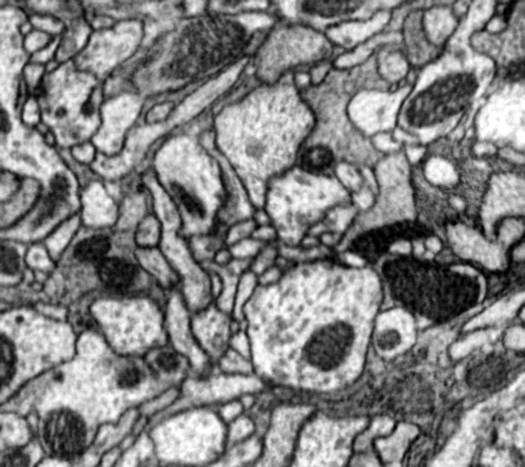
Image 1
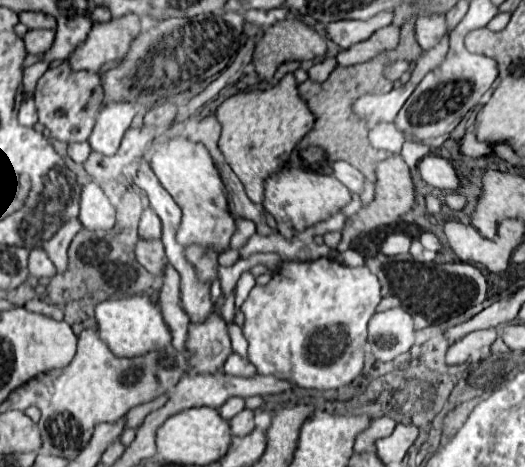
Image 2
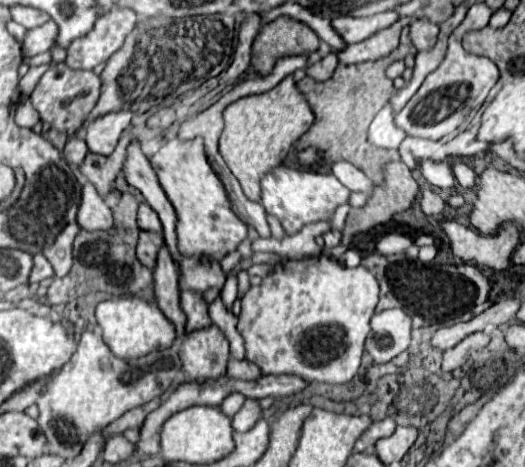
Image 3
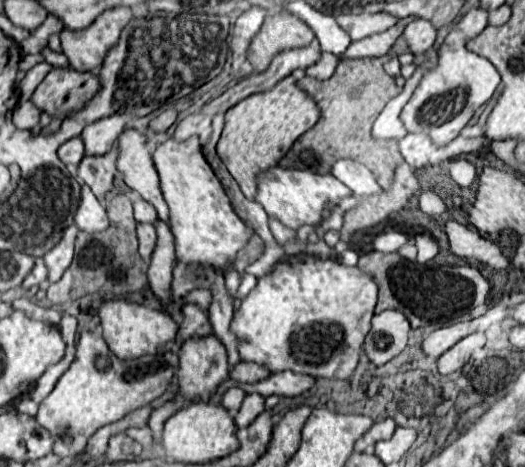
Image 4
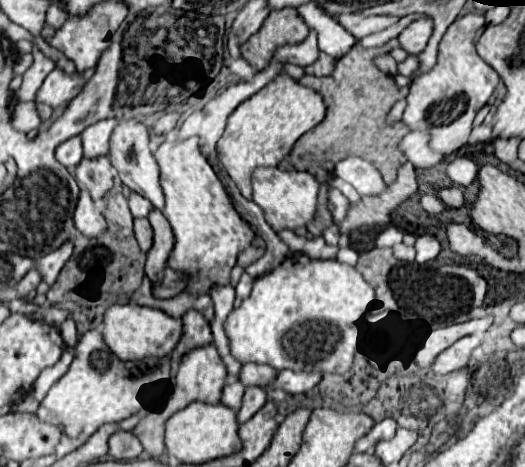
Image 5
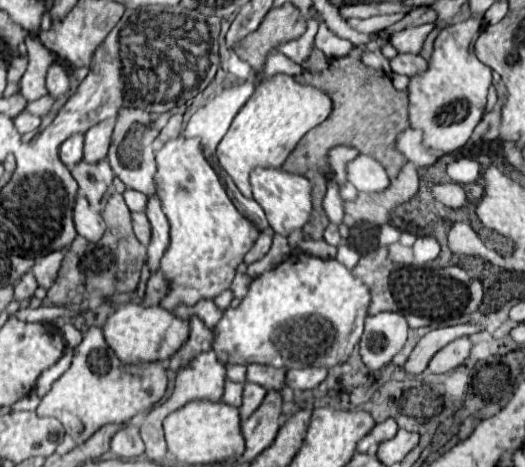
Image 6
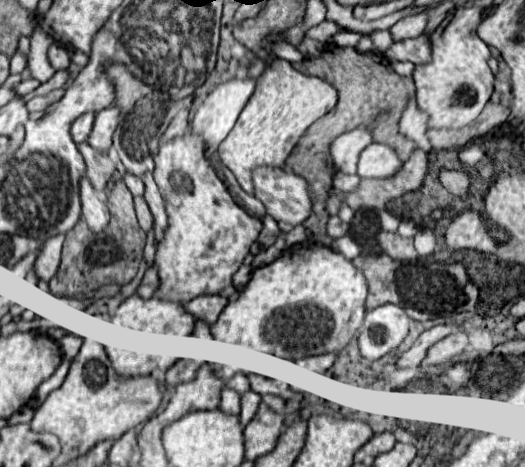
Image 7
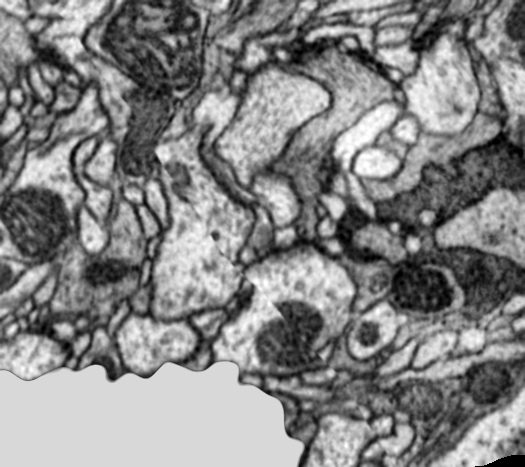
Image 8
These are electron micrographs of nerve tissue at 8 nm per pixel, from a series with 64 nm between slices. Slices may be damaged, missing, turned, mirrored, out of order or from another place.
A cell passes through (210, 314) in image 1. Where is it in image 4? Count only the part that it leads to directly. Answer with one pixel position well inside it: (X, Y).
(204, 364)

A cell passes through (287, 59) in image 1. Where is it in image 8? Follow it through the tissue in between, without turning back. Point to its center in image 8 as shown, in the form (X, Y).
(273, 10)

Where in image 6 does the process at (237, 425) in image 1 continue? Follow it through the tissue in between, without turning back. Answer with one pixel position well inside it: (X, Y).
(254, 395)

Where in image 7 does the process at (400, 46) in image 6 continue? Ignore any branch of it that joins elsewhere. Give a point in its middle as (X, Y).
(409, 27)

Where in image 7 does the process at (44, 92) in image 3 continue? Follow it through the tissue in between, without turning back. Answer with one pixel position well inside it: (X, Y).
(59, 58)

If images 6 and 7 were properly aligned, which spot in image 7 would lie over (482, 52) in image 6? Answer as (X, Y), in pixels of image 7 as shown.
(488, 34)

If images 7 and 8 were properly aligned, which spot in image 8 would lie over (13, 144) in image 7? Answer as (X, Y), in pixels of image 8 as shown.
(10, 177)

